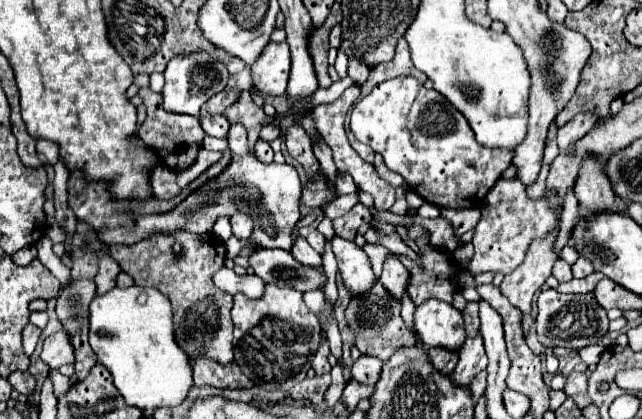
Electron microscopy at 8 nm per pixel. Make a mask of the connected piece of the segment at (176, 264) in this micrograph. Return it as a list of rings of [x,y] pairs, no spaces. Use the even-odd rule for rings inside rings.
[[[178,232],[174,236],[154,234],[132,246],[116,244],[110,248],[122,270],[134,278],[138,286],[152,286],[168,296],[174,312],[174,338],[176,344],[190,356],[192,362],[198,358],[210,358],[222,366],[232,362],[232,296],[218,290],[212,282],[214,272],[224,266],[226,246],[214,234],[190,234]],[[180,242],[182,252],[174,254],[172,244]]]

